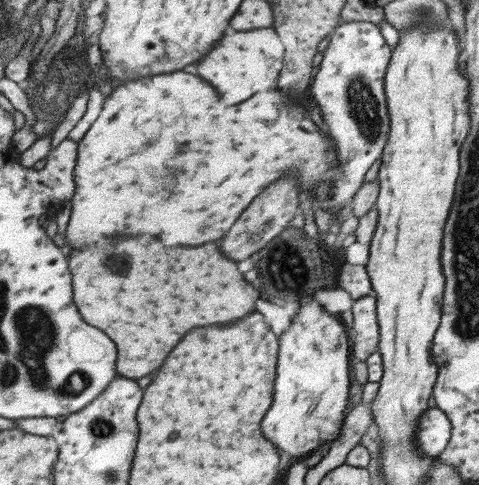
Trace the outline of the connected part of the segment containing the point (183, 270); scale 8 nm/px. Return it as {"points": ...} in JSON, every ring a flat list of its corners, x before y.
{"points":[[144,234,138,238,102,238,88,250,82,249,82,252,78,252,72,249,66,253,74,286,73,298,82,318,88,324,104,330,104,334,108,334,116,342,116,370,120,376,130,379,142,378,160,368,164,358,188,330,208,324,224,324,226,320,238,320,242,318,242,314,248,314,252,310,252,304,258,298,258,290,242,284,242,274,238,272,238,266,230,264,230,260,218,252,216,244,204,244,196,248,166,248,158,238]]}

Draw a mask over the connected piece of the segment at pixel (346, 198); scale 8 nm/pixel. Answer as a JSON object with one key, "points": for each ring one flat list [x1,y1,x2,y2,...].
{"points":[[342,22,330,34,330,43,323,52,323,60,319,64,318,73,314,76,311,92,314,100,321,108,322,116,330,128,332,140,336,144,336,152,340,158,340,180,335,178,331,192,331,206,327,212,337,213,351,202,356,191,364,184,364,176,368,169,382,156,388,140,390,119,385,96,385,74,391,59,390,46,384,41,380,27,373,22]]}

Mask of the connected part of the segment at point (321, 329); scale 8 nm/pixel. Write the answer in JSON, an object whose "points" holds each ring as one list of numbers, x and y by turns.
{"points":[[312,296,300,297,300,309,296,318,290,322,290,328,280,336,280,354,274,386,274,402,262,420,262,434,274,442,274,446,287,452,294,461,308,457,324,444,336,442,340,437,340,428,345,421,350,398,351,358,348,336,339,316,332,316,314,300]]}

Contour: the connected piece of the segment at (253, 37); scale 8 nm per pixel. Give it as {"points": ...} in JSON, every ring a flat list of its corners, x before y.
{"points":[[229,26,224,38,220,38,216,46,196,64,196,74,208,80,218,90,218,94,232,94,236,98,234,104,240,104,256,92,277,86,276,80,283,69,284,53,285,48,280,42,280,36,272,28,236,32]]}

